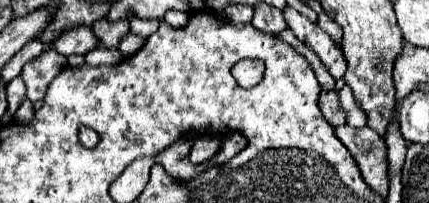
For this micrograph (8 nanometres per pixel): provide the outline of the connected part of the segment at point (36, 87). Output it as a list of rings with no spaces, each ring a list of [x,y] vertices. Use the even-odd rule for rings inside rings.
[[[50,48],[50,52],[44,52],[42,56],[38,56],[36,60],[28,62],[22,68],[22,80],[26,82],[28,88],[28,98],[32,102],[42,100],[46,94],[48,84],[60,74],[60,70],[64,70],[68,66],[66,56],[58,54],[56,50]]]

